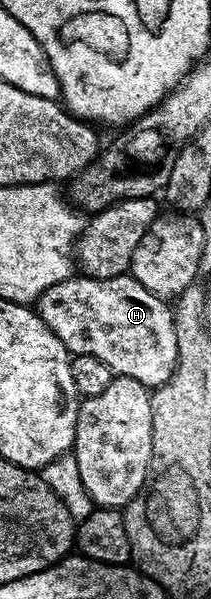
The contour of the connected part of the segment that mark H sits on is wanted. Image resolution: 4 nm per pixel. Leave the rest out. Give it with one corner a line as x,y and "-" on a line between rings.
126,273
110,279
70,277
44,292
39,300
39,314
43,322
63,341
70,355
99,357
111,365
114,376
126,375
150,389
164,385
177,372
177,337
173,307
164,298
149,292

